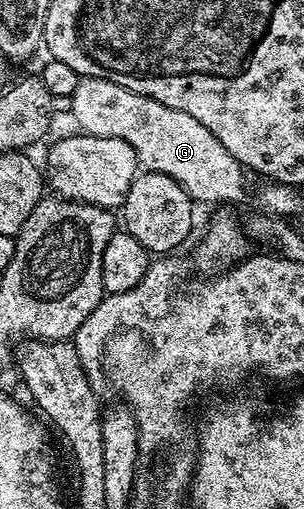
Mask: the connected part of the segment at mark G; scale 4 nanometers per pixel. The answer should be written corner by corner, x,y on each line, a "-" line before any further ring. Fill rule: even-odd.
80,78
77,89
69,100
71,111
79,122
80,132
97,137
117,137
121,141
129,141
139,158
140,168
157,173
165,173
165,177
173,177
187,192
196,204
215,203
214,205
234,205
243,195
243,175
245,169
201,121
189,117
189,113
181,113
181,109
169,109
169,105
161,105
161,101
153,101
153,97
145,97
141,93
133,93
121,85
108,79

